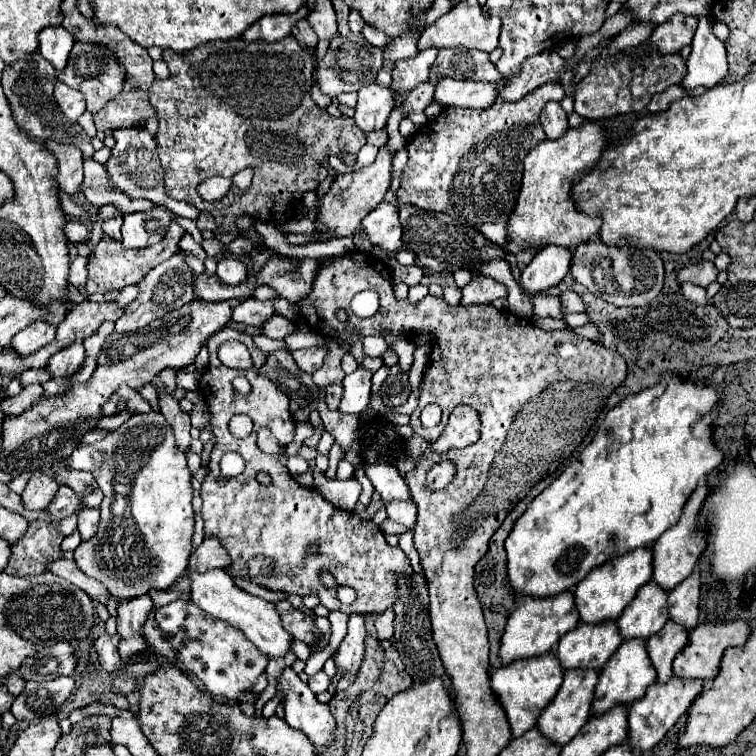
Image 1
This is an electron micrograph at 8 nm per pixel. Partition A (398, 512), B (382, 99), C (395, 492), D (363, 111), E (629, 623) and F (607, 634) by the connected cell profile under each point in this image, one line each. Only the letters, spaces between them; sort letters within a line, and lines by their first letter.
A
B D
C
E
F

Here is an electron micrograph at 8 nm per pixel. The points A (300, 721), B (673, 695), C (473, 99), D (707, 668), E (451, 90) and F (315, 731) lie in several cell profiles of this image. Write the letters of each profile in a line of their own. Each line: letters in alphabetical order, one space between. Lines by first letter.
A F
B
C E
D

